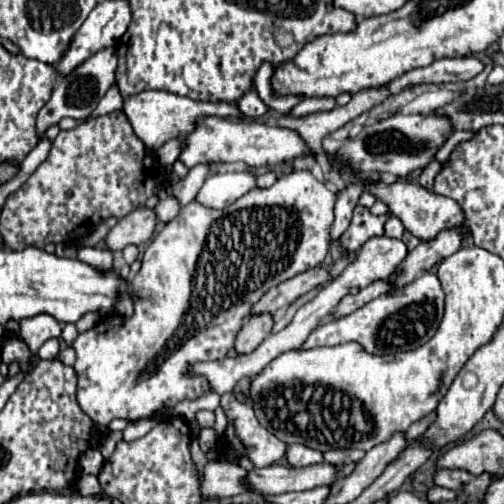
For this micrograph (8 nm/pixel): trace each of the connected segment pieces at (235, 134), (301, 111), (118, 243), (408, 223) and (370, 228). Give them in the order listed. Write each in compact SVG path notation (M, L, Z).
M200 117L196 119L196 127L180 139L182 139L182 151L178 159L188 169L200 163L236 163L236 161L242 161L252 167L262 167L262 165L276 165L292 157L302 157L310 153L310 149L306 147L306 143L300 139L296 131L270 127L254 119Z
M312 97L312 99L304 99L300 101L292 111L290 115L296 115L296 117L304 117L304 115L310 115L310 113L318 113L318 111L330 111L332 107L336 105L336 99L326 99L326 97Z
M134 209L122 217L106 235L106 249L122 251L128 245L146 243L156 227L156 215L152 209Z
M378 181L378 183L368 185L368 191L372 191L378 199L382 199L390 207L392 215L396 215L404 223L404 227L422 241L434 239L434 235L438 235L438 231L446 231L446 227L464 227L466 225L466 219L462 219L462 207L458 207L458 203L454 203L452 199L446 199L442 195L436 195L436 193L420 187L418 183L396 181L392 185L386 185L384 181Z
M356 207L354 217L346 233L340 237L340 247L344 253L358 253L362 249L362 243L366 243L372 237L384 235L384 225L390 219L390 215L372 215L366 207Z

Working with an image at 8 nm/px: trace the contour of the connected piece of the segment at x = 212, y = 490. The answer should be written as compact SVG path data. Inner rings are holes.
M226 461L208 463L204 467L204 497L232 497L248 491L250 487L242 487L242 475L246 475L246 469L240 465L230 465Z

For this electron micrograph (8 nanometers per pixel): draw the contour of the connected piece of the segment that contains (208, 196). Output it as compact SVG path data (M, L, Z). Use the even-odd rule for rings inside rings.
M214 173L204 181L202 189L196 195L196 201L204 207L224 209L226 205L246 195L254 183L256 177L252 173Z

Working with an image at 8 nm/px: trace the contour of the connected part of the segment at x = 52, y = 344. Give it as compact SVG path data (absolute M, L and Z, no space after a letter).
M48 339L48 341L38 349L38 357L40 357L40 359L46 359L46 361L56 359L56 357L58 357L58 353L60 353L58 339Z

